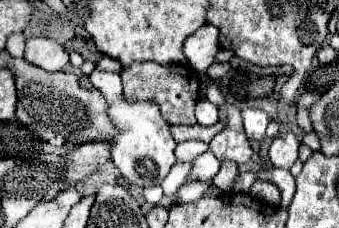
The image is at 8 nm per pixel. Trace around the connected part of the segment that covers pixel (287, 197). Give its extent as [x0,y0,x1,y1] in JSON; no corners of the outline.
[257,168,295,208]

